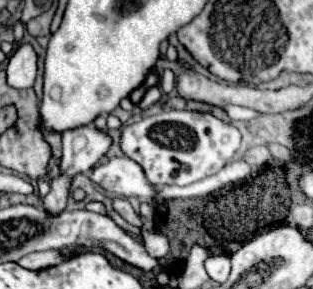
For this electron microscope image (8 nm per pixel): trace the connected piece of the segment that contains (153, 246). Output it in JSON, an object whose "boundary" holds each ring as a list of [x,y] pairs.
{"boundary":[[[148,229],[148,231],[142,233],[142,239],[144,239],[146,251],[148,251],[152,257],[160,259],[160,257],[164,257],[164,255],[168,253],[168,239],[166,239],[162,233],[156,233],[154,229]]]}

